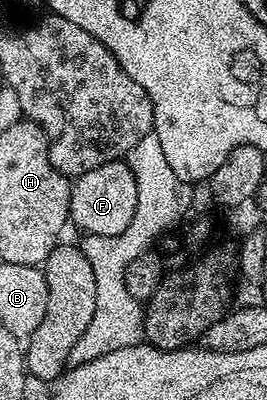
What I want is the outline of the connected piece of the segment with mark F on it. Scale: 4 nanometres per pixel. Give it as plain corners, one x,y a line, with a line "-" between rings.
129,162
105,163
77,176
70,188
70,219
86,235
119,235
136,213
138,186

